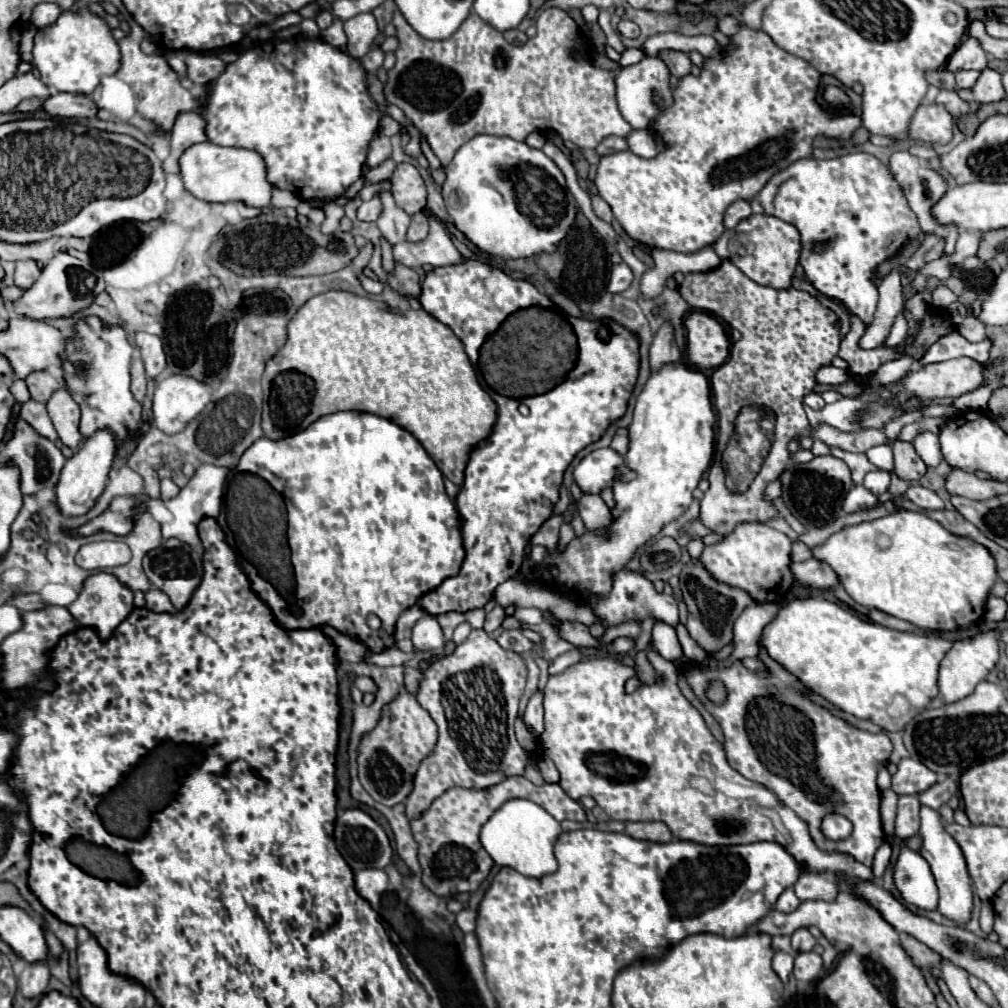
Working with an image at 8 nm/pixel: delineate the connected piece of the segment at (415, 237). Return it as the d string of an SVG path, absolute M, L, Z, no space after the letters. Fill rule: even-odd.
M416 213L416 215L412 217L410 227L408 227L406 241L416 243L416 241L426 239L426 235L428 235L428 217L426 217L426 213Z

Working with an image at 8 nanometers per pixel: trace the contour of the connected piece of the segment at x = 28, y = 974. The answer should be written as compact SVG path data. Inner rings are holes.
M36 961L28 963L24 973L18 977L18 985L24 997L40 997L46 993L48 979L50 979L50 969L46 961Z

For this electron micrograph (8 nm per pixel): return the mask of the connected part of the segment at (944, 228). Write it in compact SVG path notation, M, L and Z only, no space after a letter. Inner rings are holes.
M894 151L894 153L890 155L888 169L890 169L890 173L894 175L896 183L900 185L900 189L902 189L906 201L908 201L908 207L916 213L922 231L928 233L928 235L938 235L938 237L942 237L942 239L946 241L946 249L944 249L944 251L946 251L946 253L952 253L960 229L958 229L954 223L940 225L940 223L932 217L932 207L934 207L934 205L944 197L944 193L948 191L948 185L946 185L944 177L942 177L938 171L926 167L916 155L912 155L912 153L908 153L908 151Z

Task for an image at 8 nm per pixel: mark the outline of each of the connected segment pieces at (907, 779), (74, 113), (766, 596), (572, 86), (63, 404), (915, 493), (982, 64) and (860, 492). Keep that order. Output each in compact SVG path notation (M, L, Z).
M902 759L896 775L892 775L892 791L898 795L918 795L936 783L934 771L916 759Z
M58 93L46 99L42 107L48 115L54 117L88 117L94 119L98 113L96 103L80 93Z
M740 523L726 539L704 549L700 561L706 571L732 587L742 587L756 601L778 601L778 593L784 595L792 587L790 575L790 547L792 541L762 523Z
M546 9L536 21L538 35L520 47L504 41L502 33L484 23L476 13L472 13L458 31L444 41L422 39L398 11L394 13L394 25L398 29L396 37L400 47L396 49L396 65L388 71L384 83L384 97L388 103L400 107L406 119L426 137L442 167L450 163L454 153L466 141L484 133L524 141L534 129L554 129L564 141L572 141L578 149L596 149L604 137L626 137L632 131L616 105L614 73L590 65L578 25L562 9Z
M58 389L50 401L48 401L48 413L50 419L58 431L60 441L70 447L76 449L82 441L82 435L78 431L78 423L80 423L80 407L76 405L76 401L72 399L72 395L66 389Z
M920 485L910 487L910 489L906 491L906 497L908 497L914 505L924 507L924 509L944 509L942 499L940 499L934 491L924 489L924 487L920 487Z
M968 37L948 59L946 63L946 71L960 71L960 69L974 69L974 71L982 71L986 69L988 57L984 53L984 49L980 47L980 43L972 37Z
M854 485L850 489L850 493L844 499L844 511L846 513L856 513L856 511L864 511L864 509L872 509L878 505L878 495L874 495L872 491L868 491L862 485Z

